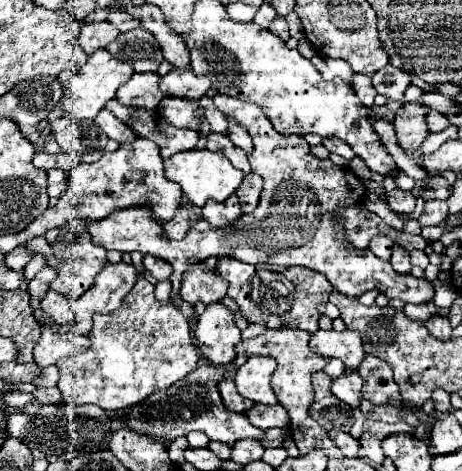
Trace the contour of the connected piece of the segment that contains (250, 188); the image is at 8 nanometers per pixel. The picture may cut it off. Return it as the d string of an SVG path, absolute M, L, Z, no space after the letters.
M255 173L245 175L245 181L241 183L241 187L237 189L237 197L241 201L241 207L245 213L253 213L255 207L259 205L259 197L263 191L263 183L261 177Z

